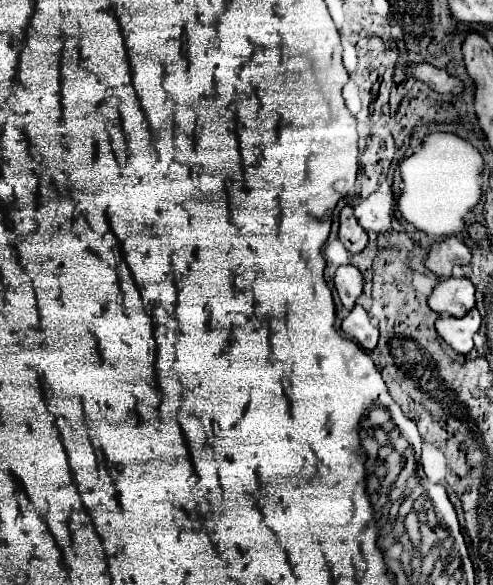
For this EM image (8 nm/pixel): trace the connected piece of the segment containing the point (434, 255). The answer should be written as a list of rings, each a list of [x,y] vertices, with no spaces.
[[[447,237],[431,245],[425,259],[425,267],[433,271],[439,279],[447,279],[451,277],[453,265],[465,265],[469,261],[471,261],[471,251],[467,249],[467,245],[461,243],[457,237]]]

